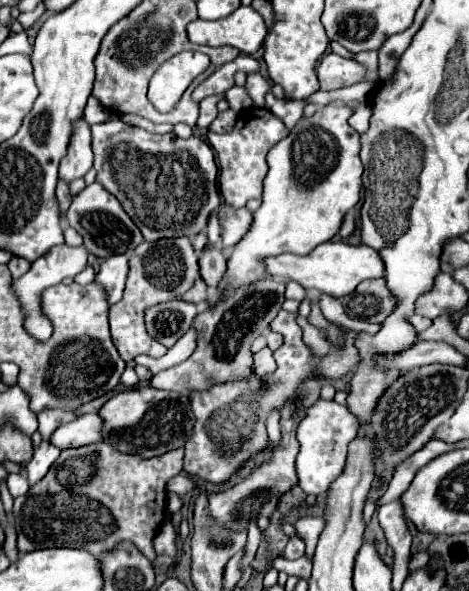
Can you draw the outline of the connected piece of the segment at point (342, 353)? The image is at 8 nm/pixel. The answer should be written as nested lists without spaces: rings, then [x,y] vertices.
[[[280,310],[276,316],[276,332],[284,336],[284,344],[274,352],[276,358],[276,372],[258,378],[248,380],[236,380],[226,384],[216,384],[206,392],[192,392],[190,404],[192,412],[196,416],[196,424],[192,430],[192,438],[186,442],[186,456],[184,456],[184,470],[200,480],[222,484],[230,480],[234,472],[240,470],[240,466],[252,458],[256,452],[268,446],[268,434],[266,434],[266,418],[270,408],[280,408],[286,398],[294,396],[296,388],[310,376],[322,374],[324,382],[338,380],[356,370],[358,364],[358,350],[354,348],[354,336],[356,332],[346,332],[346,344],[340,350],[332,350],[324,358],[316,358],[308,346],[302,342],[302,328],[296,322],[298,312],[286,312]]]

